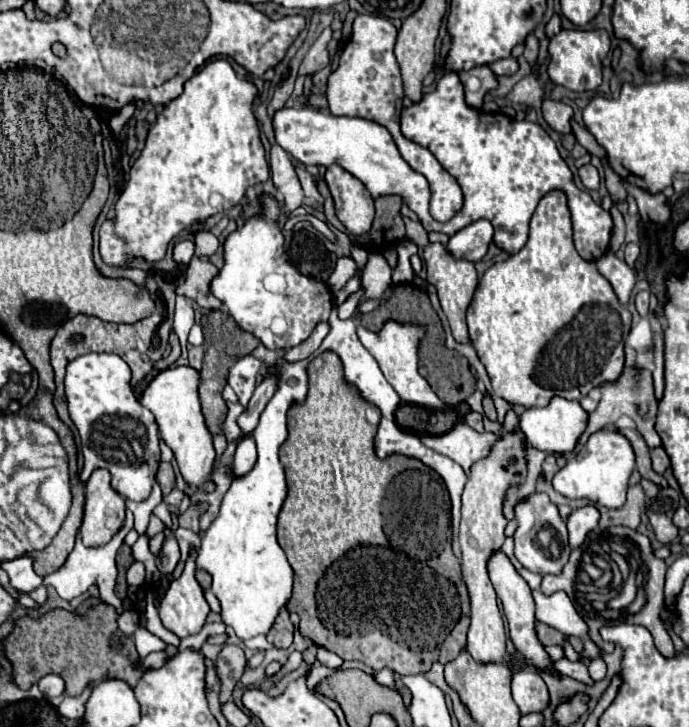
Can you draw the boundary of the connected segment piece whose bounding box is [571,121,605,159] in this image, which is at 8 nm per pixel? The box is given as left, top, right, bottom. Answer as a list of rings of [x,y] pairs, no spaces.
[[[571,121],[571,127],[573,127],[573,135],[577,137],[577,141],[579,141],[591,155],[595,155],[595,157],[599,157],[599,159],[605,157],[605,151],[599,147],[599,143],[595,141],[595,137],[593,137],[585,127],[581,127],[581,125],[575,123],[575,121]]]

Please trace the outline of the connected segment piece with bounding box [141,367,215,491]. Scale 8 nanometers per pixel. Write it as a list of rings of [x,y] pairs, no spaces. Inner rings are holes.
[[[169,367],[147,385],[147,389],[141,395],[141,405],[155,415],[161,439],[171,447],[183,479],[191,487],[213,491],[215,489],[215,485],[211,485],[211,471],[215,463],[213,435],[209,433],[201,413],[197,385],[199,373],[193,367]]]

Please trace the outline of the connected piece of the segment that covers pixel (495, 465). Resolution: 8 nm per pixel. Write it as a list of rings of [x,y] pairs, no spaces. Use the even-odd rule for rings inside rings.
[[[509,411],[507,421],[503,425],[503,439],[495,443],[495,451],[471,469],[469,481],[463,491],[463,507],[461,507],[461,531],[459,531],[459,543],[461,543],[461,565],[463,565],[463,581],[467,583],[469,597],[471,597],[471,627],[467,635],[467,651],[487,663],[503,663],[505,661],[505,631],[503,631],[503,619],[497,607],[497,595],[489,581],[487,563],[489,557],[501,549],[505,541],[505,517],[501,513],[503,499],[507,487],[525,481],[527,469],[523,459],[523,433],[519,431],[519,417]]]

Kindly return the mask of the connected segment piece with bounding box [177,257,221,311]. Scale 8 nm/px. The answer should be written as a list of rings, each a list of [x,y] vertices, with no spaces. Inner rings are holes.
[[[193,257],[191,263],[187,265],[185,283],[181,283],[177,287],[177,295],[183,295],[183,297],[197,301],[197,305],[207,309],[207,311],[219,309],[221,307],[219,299],[215,299],[215,295],[211,295],[211,289],[207,287],[207,283],[215,277],[215,271],[217,271],[217,267],[211,261]]]

